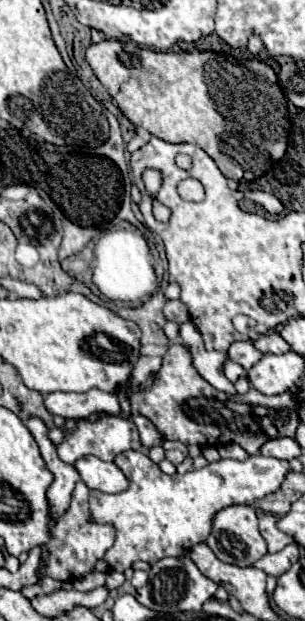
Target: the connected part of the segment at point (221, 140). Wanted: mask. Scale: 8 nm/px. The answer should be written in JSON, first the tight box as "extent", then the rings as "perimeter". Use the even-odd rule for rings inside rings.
{"extent":[86,39,288,183],"perimeter":[[[106,39],[102,43],[90,45],[86,51],[86,61],[92,71],[106,87],[110,97],[118,103],[120,111],[134,123],[150,131],[152,135],[168,141],[168,143],[194,143],[202,147],[208,157],[214,159],[218,169],[226,179],[234,179],[238,183],[248,183],[262,177],[276,161],[282,159],[288,147],[288,137],[284,125],[288,125],[288,109],[286,97],[278,85],[276,73],[266,63],[252,59],[242,61],[210,53],[162,53],[152,49],[140,49],[134,43],[122,45],[116,39]]]}

